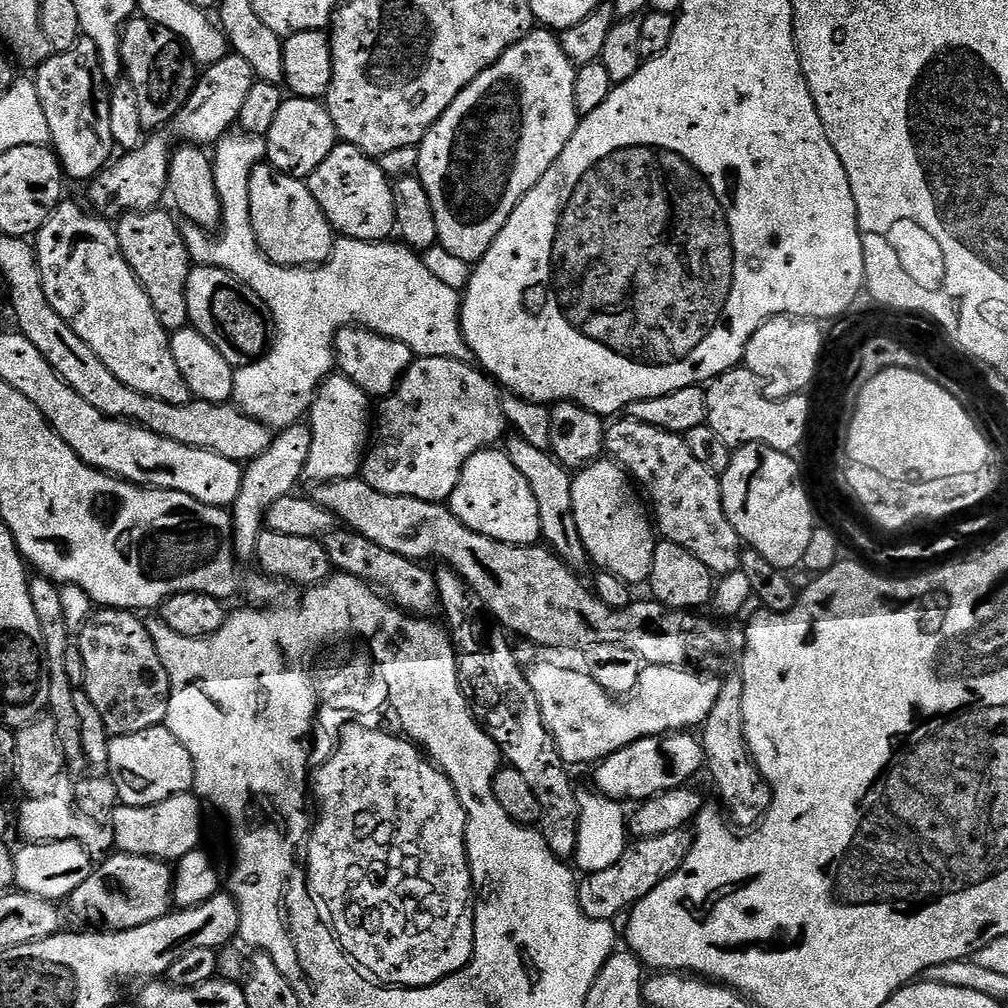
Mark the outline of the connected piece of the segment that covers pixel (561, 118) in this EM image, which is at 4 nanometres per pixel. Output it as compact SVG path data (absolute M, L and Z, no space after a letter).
M533 30L523 36L514 46L507 48L489 68L482 70L482 74L478 74L478 78L474 78L474 82L470 82L470 86L466 86L466 90L462 90L462 94L458 94L458 98L454 98L454 102L450 102L450 106L442 114L442 118L438 118L438 122L434 122L434 126L430 126L430 130L420 141L418 151L415 153L417 156L414 172L419 176L422 186L426 186L426 194L430 194L430 206L434 206L434 222L438 226L439 247L450 250L450 254L454 254L454 258L462 258L469 266L475 265L477 260L481 260L486 254L486 250L490 250L494 238L498 238L502 226L506 226L510 214L516 209L521 198L542 179L546 170L550 170L550 166L554 166L558 154L562 154L562 150L566 150L566 142L570 142L574 130L582 119L574 106L576 69L577 65L573 64L570 58L566 58L559 39L551 31Z

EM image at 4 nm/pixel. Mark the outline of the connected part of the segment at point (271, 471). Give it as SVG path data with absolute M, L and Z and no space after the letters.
M307 423L292 424L288 428L279 429L273 435L270 446L262 454L258 454L258 458L247 461L238 498L230 505L232 545L237 560L247 562L255 557L256 543L270 506L274 506L278 498L286 498L297 491L296 483L301 483L306 458L310 458L311 441L312 430Z

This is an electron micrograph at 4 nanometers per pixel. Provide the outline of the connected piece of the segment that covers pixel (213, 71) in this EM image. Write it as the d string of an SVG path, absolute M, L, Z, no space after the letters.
M229 54L207 65L192 85L192 93L184 101L184 107L177 110L170 121L173 138L188 146L215 145L221 137L229 135L231 128L228 127L239 121L242 102L246 102L246 97L257 82L254 70L250 70L249 64L241 56Z

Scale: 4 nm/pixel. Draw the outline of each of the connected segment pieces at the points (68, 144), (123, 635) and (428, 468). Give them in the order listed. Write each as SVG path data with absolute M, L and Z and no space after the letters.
M81 35L74 46L65 52L57 52L43 61L34 72L34 83L38 102L42 102L42 114L46 114L46 122L50 126L50 144L60 160L60 166L69 181L91 181L108 167L114 156L116 143L114 134L110 134L110 95L109 85L106 83L100 69L98 48L95 42Z
M101 607L78 629L78 645L85 662L82 689L98 708L109 737L159 728L168 719L170 678L162 658L158 658L147 623L136 616L139 615L127 608Z
M421 356L407 369L400 385L389 396L383 397L380 421L374 424L374 443L367 449L362 465L362 478L374 486L374 490L382 490L382 494L422 498L435 504L451 501L466 461L474 453L495 445L496 439L505 435L501 389L493 377L470 365L445 356Z

